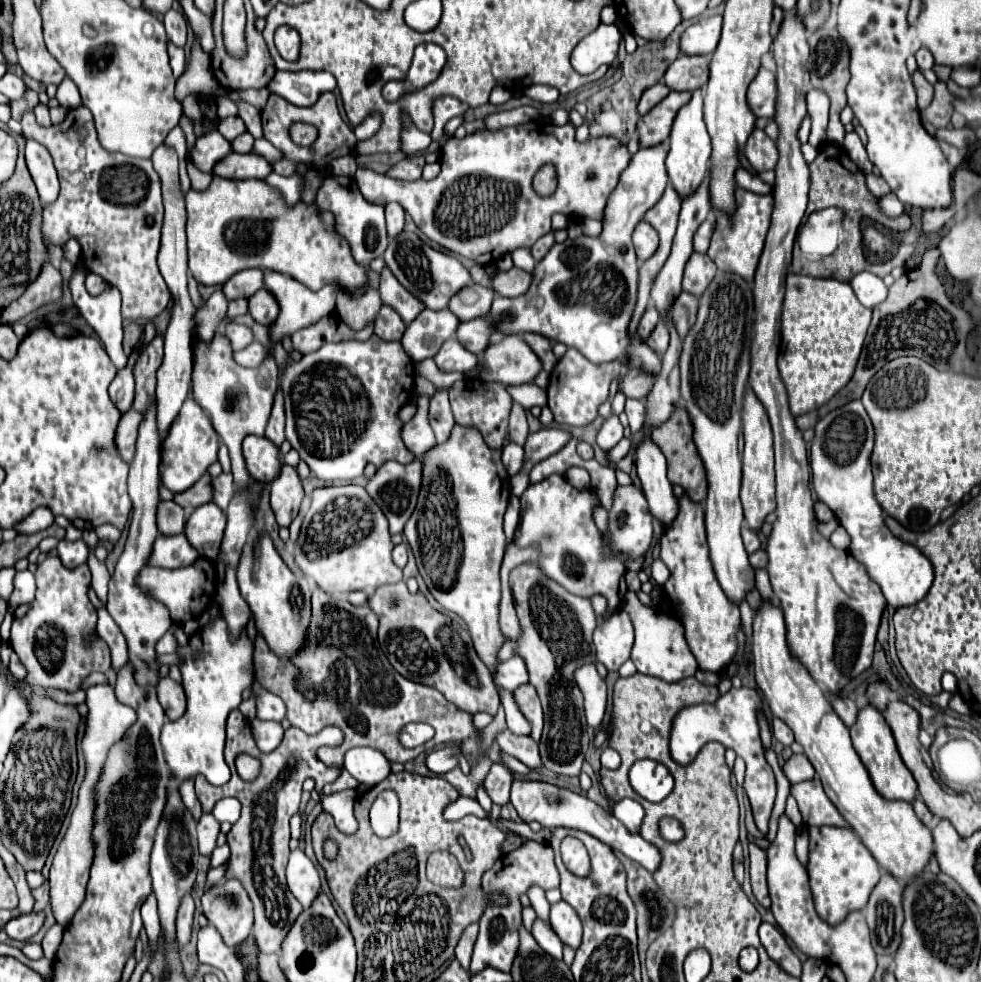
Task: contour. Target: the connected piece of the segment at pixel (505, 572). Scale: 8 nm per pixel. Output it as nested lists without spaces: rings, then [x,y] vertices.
[[[549,475],[541,483],[525,489],[521,505],[521,521],[501,565],[499,625],[503,635],[507,639],[517,639],[517,635],[521,635],[521,625],[513,609],[513,595],[509,593],[509,573],[513,567],[519,567],[523,563],[539,565],[539,569],[559,585],[561,581],[567,581],[567,589],[573,595],[603,595],[608,602],[607,611],[617,611],[622,602],[619,596],[619,583],[621,577],[625,577],[625,565],[617,553],[605,547],[603,535],[593,521],[593,509],[595,505],[601,505],[597,493],[591,489],[575,489],[563,479],[563,475]]]

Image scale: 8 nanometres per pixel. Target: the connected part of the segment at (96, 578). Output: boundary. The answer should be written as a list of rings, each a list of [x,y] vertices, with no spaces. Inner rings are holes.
[[[93,553],[89,555],[87,565],[91,567],[91,573],[93,573],[93,589],[95,589],[97,597],[99,597],[103,603],[106,603],[107,585],[109,585],[109,571],[107,571],[107,567],[105,567],[103,563],[99,563],[99,561],[95,559]]]

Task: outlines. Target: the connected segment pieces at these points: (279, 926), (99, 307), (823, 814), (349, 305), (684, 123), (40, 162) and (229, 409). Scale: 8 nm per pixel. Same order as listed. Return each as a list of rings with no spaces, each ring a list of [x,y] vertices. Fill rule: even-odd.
[[[235,709],[227,719],[227,739],[225,739],[225,761],[231,767],[231,779],[223,787],[213,787],[201,775],[195,777],[195,791],[201,803],[203,813],[211,813],[215,803],[225,797],[235,797],[241,801],[241,817],[231,827],[227,835],[227,843],[231,847],[229,857],[229,873],[227,877],[237,877],[243,881],[253,907],[255,907],[255,941],[263,953],[279,953],[281,943],[289,927],[297,921],[303,907],[293,899],[287,889],[285,879],[285,863],[289,861],[289,819],[299,811],[301,803],[301,785],[307,777],[317,781],[317,787],[325,783],[333,783],[341,774],[342,767],[328,767],[317,759],[317,749],[321,746],[337,747],[343,742],[343,733],[338,727],[329,726],[317,735],[305,735],[301,729],[291,727],[285,731],[283,743],[273,753],[259,753],[249,721]],[[329,729],[329,731],[327,731]],[[239,753],[249,753],[261,759],[261,775],[253,783],[245,783],[235,773],[235,757]]]
[[[81,269],[75,271],[71,283],[73,301],[79,307],[81,315],[87,323],[97,331],[101,343],[117,369],[125,367],[129,357],[125,355],[121,341],[123,341],[123,327],[121,327],[121,293],[115,287],[107,287],[101,295],[91,297],[85,289],[85,273]]]
[[[817,777],[811,781],[805,781],[805,783],[791,785],[791,793],[797,799],[803,823],[807,827],[811,827],[811,825],[841,825],[841,827],[845,825],[845,827],[849,827],[843,821],[843,817],[839,815],[839,811],[835,809],[835,805],[825,795],[821,781]]]
[[[339,291],[337,295],[337,313],[339,317],[351,325],[351,329],[363,329],[377,317],[377,311],[381,309],[379,291],[367,291],[367,293],[349,293]]]
[[[701,89],[693,91],[693,99],[681,107],[681,111],[675,117],[673,129],[671,129],[671,151],[667,155],[667,173],[673,189],[685,199],[691,193],[697,191],[697,187],[705,181],[707,169],[709,169],[709,157],[711,157],[711,139],[703,123],[703,95]]]
[[[25,139],[25,161],[37,185],[41,203],[55,203],[59,195],[59,179],[49,151],[35,139]]]
[[[213,335],[209,343],[201,343],[201,339],[197,339],[195,349],[199,349],[195,365],[193,365],[195,401],[209,413],[209,419],[217,435],[229,447],[235,489],[245,491],[245,487],[249,487],[253,479],[246,469],[242,442],[245,435],[265,433],[265,423],[269,421],[271,407],[273,407],[273,395],[277,391],[277,381],[279,381],[277,363],[271,357],[267,357],[257,369],[241,367],[239,363],[233,361],[233,349],[229,347],[229,339],[223,339],[223,335]]]

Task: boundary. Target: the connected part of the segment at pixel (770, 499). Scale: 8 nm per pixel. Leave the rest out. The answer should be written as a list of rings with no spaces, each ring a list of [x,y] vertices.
[[[749,389],[745,393],[745,409],[743,409],[743,435],[745,435],[745,451],[743,451],[743,485],[741,485],[741,503],[745,511],[745,523],[751,531],[761,531],[765,517],[777,509],[775,501],[775,469],[773,469],[773,435],[771,425],[761,401]]]

